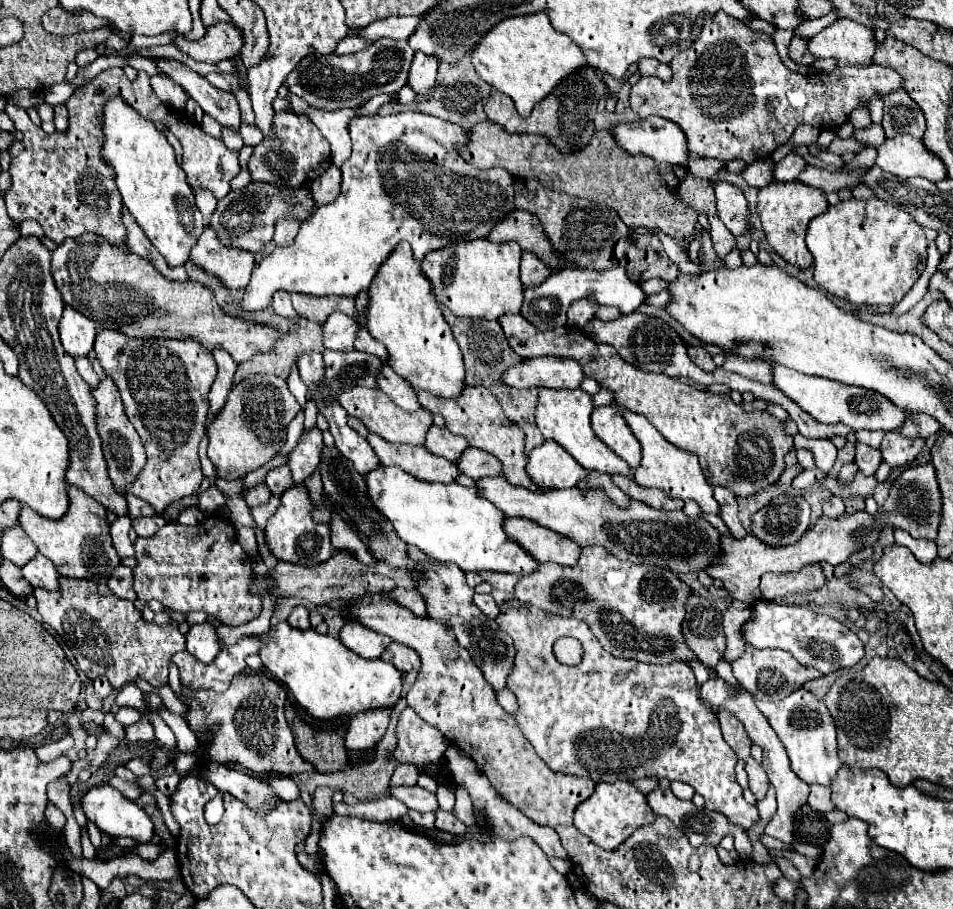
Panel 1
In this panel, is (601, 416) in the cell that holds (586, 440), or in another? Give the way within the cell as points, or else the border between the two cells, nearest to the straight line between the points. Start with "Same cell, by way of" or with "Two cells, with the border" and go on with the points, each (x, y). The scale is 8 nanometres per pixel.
Two cells, with the border (595, 407), (592, 411), (591, 426), (596, 437), (602, 443), (605, 443), (618, 457), (621, 457), (630, 466), (632, 471)

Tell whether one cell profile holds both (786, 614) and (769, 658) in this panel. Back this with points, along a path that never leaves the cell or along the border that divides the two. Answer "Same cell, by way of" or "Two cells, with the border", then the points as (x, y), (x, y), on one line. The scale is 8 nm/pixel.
Two cells, with the border (747, 644), (761, 650), (777, 649), (787, 651), (796, 661), (800, 662), (800, 665), (818, 670), (821, 676)

